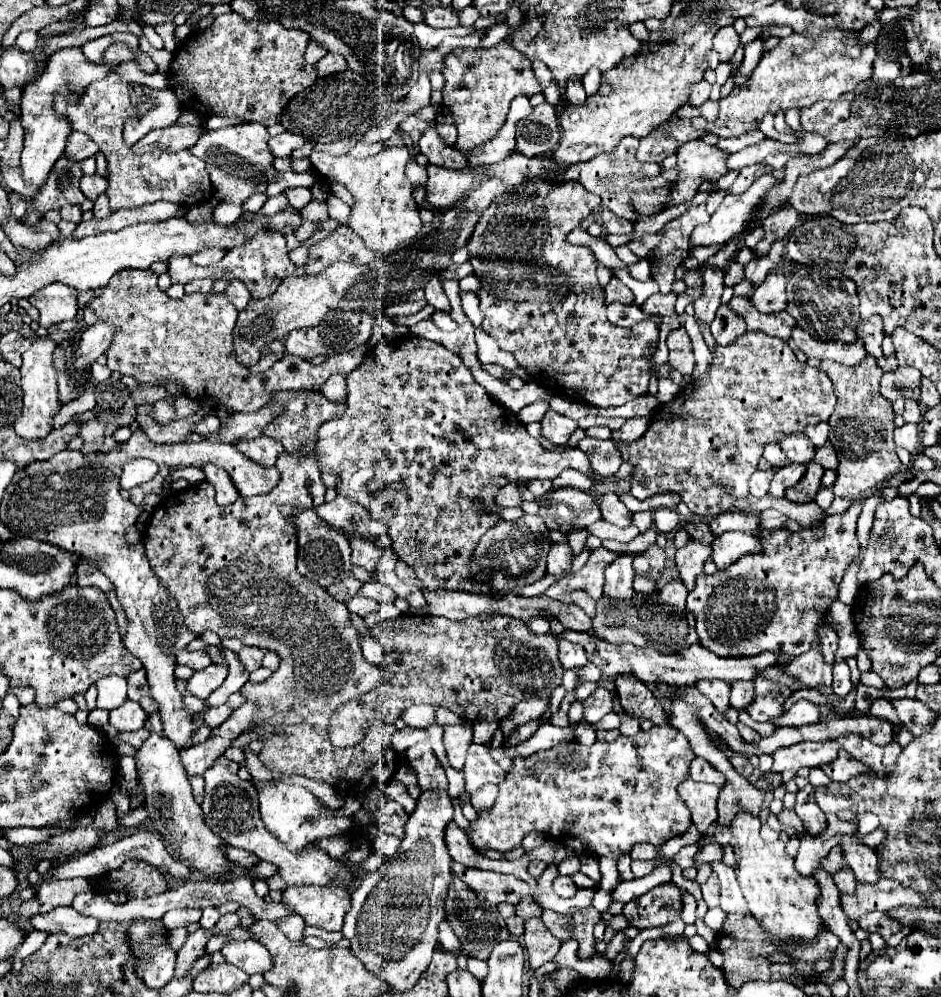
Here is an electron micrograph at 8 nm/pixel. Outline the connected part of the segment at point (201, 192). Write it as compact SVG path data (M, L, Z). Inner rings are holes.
M116 72L108 74L104 80L90 84L86 94L82 94L78 104L66 102L62 96L56 98L58 114L66 116L74 130L88 134L106 156L108 162L108 180L110 186L106 196L110 200L112 210L120 208L134 208L144 204L154 204L158 200L174 202L180 206L192 206L196 202L206 202L212 196L212 186L204 162L196 156L190 156L188 150L170 154L162 150L154 150L152 154L130 154L130 148L122 140L122 126L124 122L136 114L136 108L130 102L126 82L120 82Z

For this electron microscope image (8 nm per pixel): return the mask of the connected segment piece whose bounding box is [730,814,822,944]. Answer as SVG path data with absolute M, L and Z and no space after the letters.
M738 814L732 824L732 840L736 856L736 878L742 886L750 914L760 922L762 930L786 944L808 944L822 930L818 914L820 888L812 876L802 876L794 868L794 858L786 854L784 844L768 844L760 836L760 820L752 814Z

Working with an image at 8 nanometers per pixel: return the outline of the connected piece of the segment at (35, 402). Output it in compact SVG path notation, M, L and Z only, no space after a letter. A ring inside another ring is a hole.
M38 338L32 346L22 354L22 390L24 390L24 408L22 416L14 422L14 430L18 436L28 440L42 440L52 432L52 418L60 412L60 396L58 396L58 382L56 370L52 366L52 354L56 344L50 338Z

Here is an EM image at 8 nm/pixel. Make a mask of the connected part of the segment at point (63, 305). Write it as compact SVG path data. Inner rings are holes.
M52 282L42 290L34 292L28 302L40 312L40 326L50 328L52 324L60 324L64 320L72 320L78 312L76 302L78 292L62 282Z

